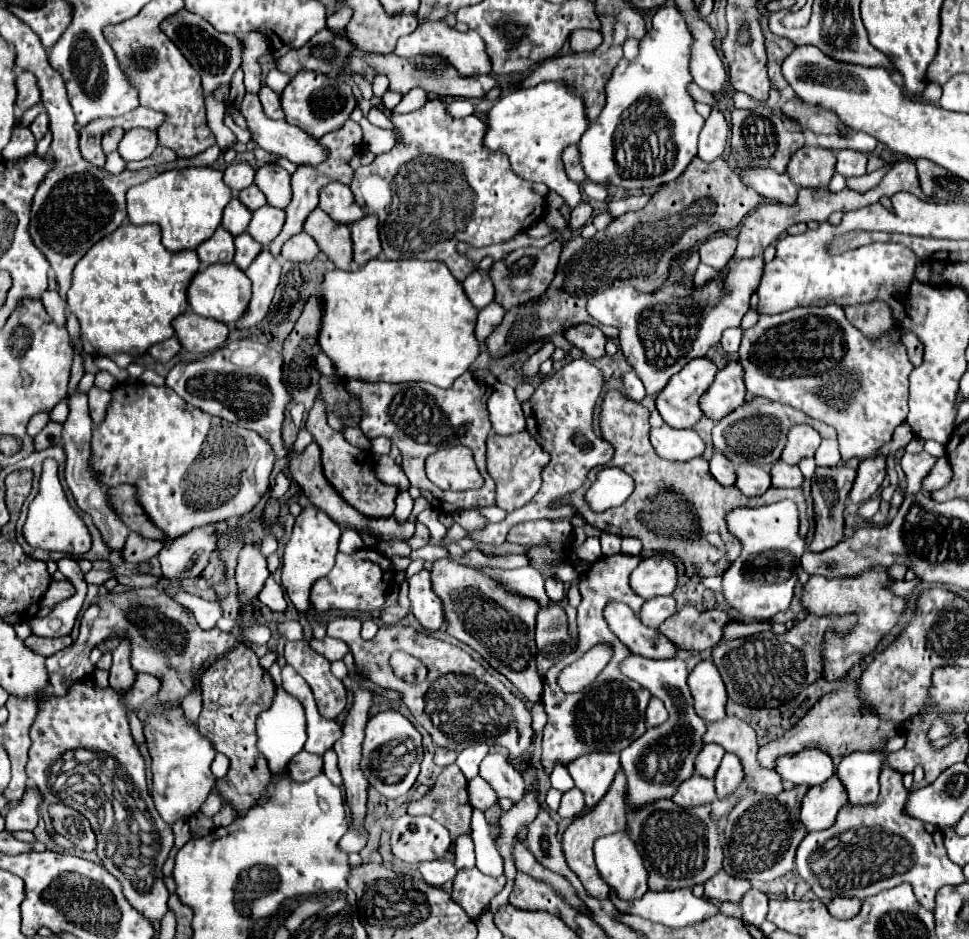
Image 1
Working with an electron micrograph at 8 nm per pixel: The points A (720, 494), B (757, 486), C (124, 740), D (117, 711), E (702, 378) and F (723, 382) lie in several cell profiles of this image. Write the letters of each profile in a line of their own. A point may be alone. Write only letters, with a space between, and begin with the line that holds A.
A
B
C D
E
F

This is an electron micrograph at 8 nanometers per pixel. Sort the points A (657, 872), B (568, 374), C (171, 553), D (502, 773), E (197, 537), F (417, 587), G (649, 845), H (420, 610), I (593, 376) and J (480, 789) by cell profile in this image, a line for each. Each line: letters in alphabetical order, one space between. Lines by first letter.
A G
B I
C E
D
F H
J

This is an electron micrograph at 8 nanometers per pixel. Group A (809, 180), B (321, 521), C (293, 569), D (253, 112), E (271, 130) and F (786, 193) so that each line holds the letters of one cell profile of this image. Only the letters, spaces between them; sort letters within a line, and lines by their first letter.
A
B C
D E
F

